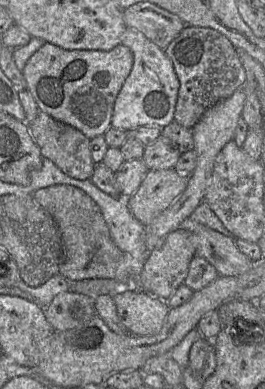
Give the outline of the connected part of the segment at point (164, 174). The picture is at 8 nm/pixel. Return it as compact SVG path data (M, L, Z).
M173 169L149 170L138 189L126 199L132 215L144 226L183 193L188 176Z

